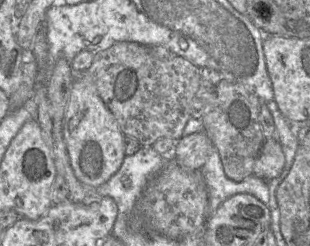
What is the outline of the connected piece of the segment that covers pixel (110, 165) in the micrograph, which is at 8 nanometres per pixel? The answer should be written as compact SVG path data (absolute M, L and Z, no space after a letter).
M75 78L63 119L63 138L76 178L97 188L120 168L126 154L124 134L90 78Z

